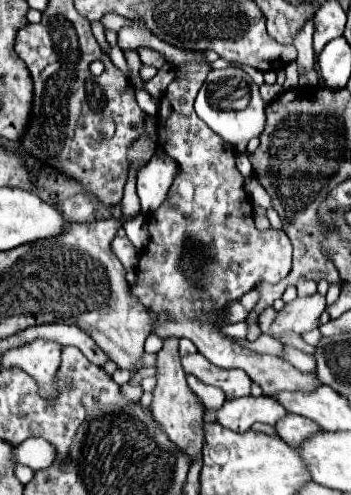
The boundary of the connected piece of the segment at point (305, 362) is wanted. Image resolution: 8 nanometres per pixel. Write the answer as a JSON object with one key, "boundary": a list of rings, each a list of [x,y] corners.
{"boundary":[[[287,345],[283,347],[283,351],[285,351],[285,359],[289,363],[293,363],[299,371],[315,371],[315,357],[305,355],[303,351],[297,351],[297,349],[287,347]]]}

